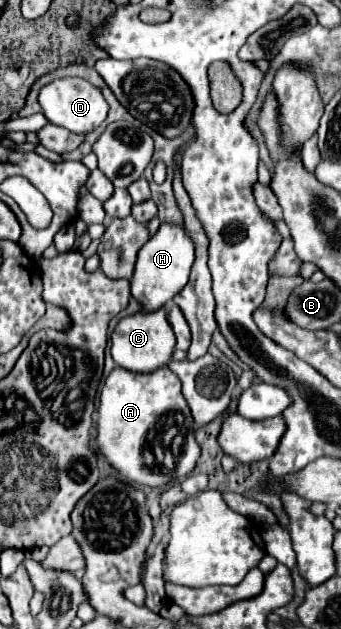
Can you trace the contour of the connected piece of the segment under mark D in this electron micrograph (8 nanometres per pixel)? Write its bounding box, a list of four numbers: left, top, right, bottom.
[37,77,109,135]

